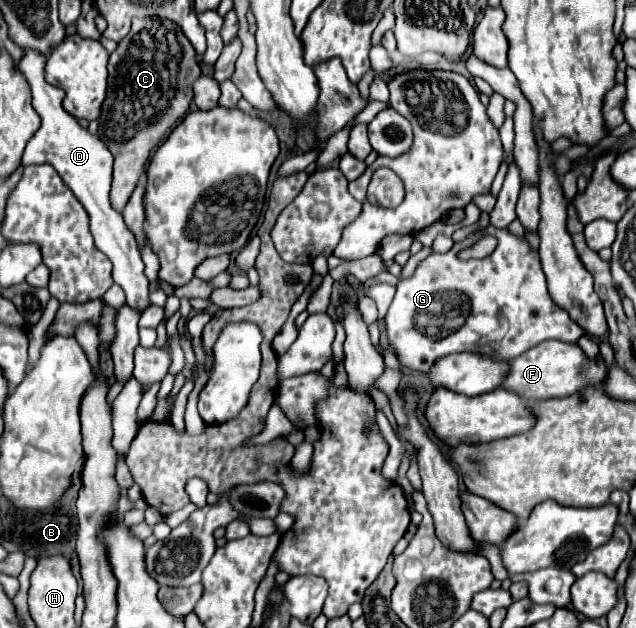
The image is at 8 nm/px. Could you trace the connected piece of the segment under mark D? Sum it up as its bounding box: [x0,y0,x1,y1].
[17,48,149,312]

